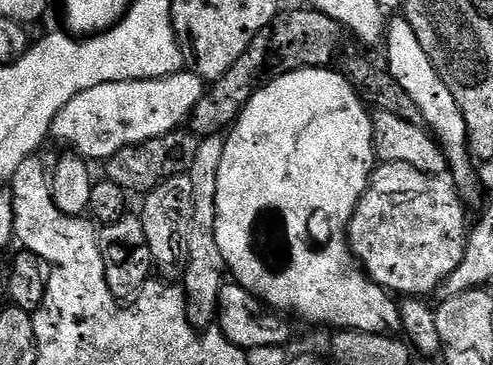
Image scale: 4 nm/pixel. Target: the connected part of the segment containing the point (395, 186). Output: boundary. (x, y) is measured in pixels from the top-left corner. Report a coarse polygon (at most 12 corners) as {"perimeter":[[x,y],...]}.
{"perimeter":[[380,163],[349,222],[364,271],[401,296],[459,268],[448,177]]}

